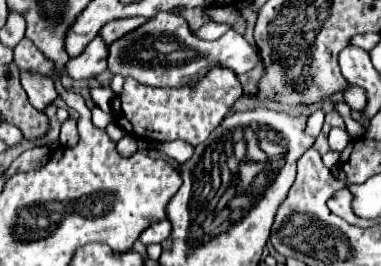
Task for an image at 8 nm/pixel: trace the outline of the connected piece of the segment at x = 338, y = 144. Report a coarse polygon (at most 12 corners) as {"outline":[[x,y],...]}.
{"outline":[[330,129],[328,143],[332,151],[342,153],[352,137],[346,129]]}

